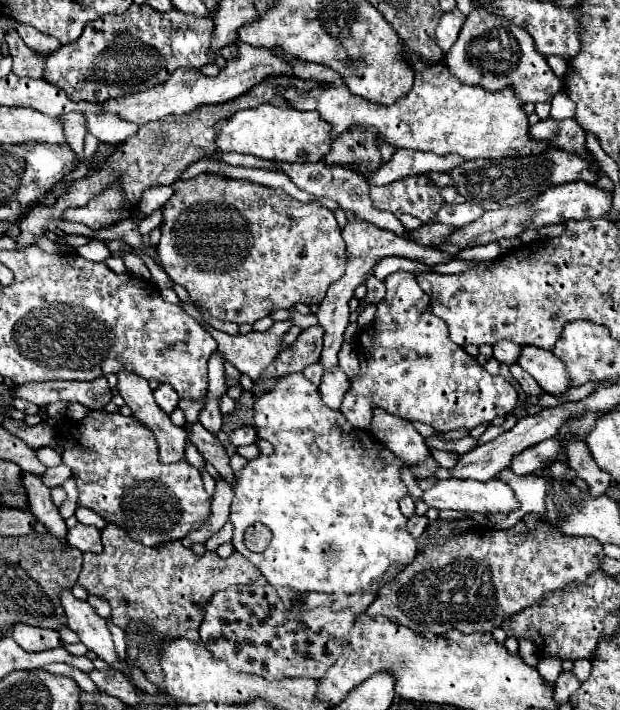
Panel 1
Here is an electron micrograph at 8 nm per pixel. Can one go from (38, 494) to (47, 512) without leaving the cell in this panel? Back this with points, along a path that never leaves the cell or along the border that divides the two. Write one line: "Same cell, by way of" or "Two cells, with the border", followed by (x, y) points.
Same cell, by way of (42, 510)

